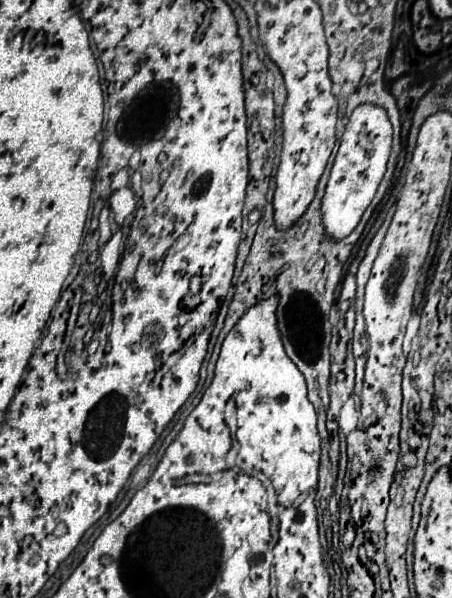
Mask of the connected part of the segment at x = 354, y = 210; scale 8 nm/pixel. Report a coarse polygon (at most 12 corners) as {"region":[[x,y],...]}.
{"region":[[360,104],[322,198],[322,224],[344,238],[386,172],[392,124]]}

